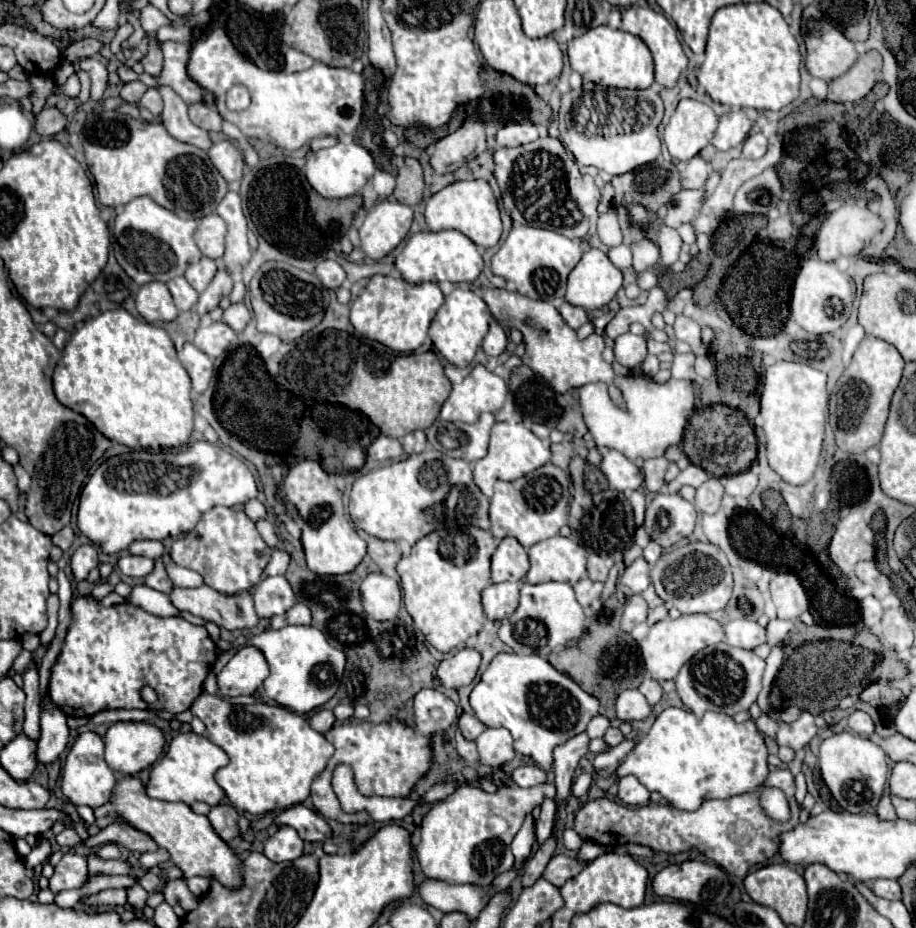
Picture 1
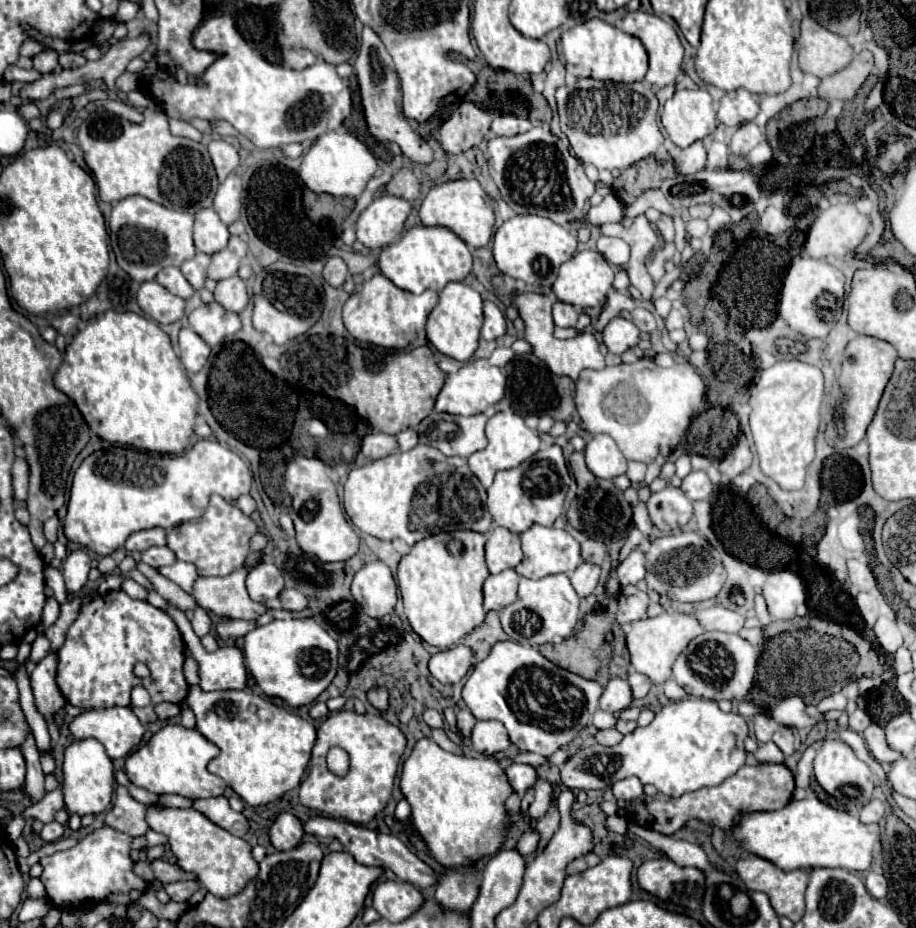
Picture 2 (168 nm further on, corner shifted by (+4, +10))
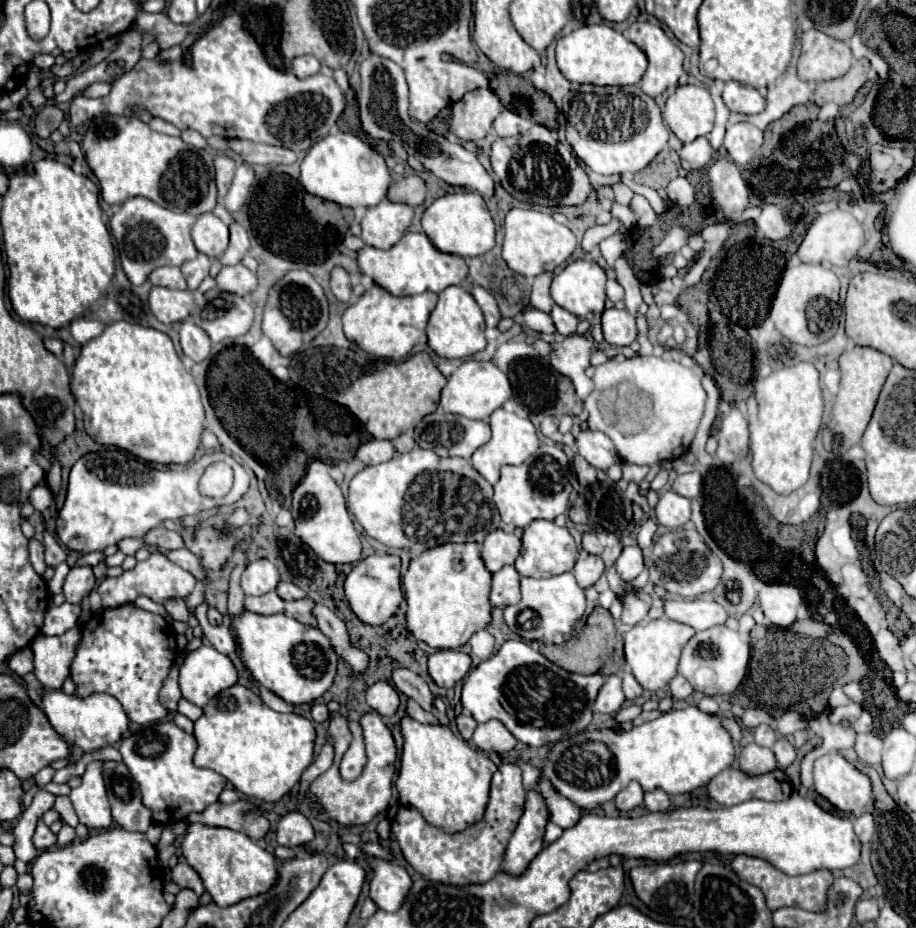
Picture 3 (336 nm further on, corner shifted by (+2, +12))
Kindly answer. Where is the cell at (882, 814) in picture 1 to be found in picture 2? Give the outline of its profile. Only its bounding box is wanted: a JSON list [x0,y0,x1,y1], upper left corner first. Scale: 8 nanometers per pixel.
[859,798,887,824]

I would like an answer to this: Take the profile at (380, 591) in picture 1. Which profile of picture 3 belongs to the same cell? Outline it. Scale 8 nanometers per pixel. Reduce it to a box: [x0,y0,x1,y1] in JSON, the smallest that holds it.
[345,554,403,626]

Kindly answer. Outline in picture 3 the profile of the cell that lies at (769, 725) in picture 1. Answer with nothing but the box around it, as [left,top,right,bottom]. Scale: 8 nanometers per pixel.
[753,724,777,748]

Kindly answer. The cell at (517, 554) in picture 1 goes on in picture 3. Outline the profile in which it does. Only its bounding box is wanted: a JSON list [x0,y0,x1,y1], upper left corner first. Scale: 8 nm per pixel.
[481,528,521,572]

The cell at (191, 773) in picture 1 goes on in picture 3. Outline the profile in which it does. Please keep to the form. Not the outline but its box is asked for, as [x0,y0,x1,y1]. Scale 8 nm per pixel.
[119,722,227,824]

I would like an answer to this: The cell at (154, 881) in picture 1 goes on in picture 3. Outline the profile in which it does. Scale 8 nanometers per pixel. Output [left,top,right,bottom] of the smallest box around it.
[173,862,205,896]

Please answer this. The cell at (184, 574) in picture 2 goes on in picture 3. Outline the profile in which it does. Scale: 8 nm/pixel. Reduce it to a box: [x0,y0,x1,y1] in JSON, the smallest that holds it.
[97,550,197,608]

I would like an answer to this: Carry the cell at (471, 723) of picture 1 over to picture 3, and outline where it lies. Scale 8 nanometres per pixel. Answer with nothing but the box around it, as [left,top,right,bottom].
[457,712,477,742]

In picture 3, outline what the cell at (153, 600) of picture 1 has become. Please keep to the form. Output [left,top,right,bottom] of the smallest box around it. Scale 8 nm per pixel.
[179,648,237,708]

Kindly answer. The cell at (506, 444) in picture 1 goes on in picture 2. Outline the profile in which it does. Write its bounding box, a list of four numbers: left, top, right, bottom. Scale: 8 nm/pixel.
[469,412,541,488]

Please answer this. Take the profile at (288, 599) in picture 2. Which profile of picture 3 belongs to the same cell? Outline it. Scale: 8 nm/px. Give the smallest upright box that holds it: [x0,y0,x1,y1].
[277,582,305,600]

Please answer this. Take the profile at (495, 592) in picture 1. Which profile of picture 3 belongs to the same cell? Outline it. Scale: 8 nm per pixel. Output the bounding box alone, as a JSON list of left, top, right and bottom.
[491,566,521,608]

